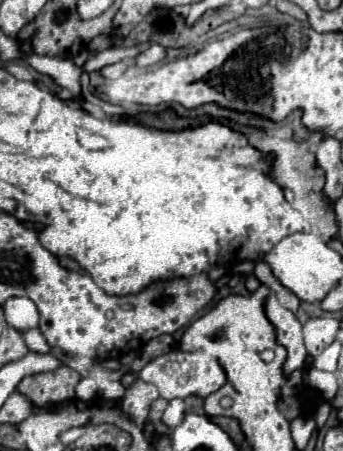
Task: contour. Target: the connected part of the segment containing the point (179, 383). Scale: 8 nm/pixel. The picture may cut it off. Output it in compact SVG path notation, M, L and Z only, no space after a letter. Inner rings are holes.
M173 349L173 353L161 355L161 357L153 359L149 365L145 365L141 369L141 379L147 383L153 383L159 389L163 399L175 399L175 397L185 399L189 395L197 395L197 397L205 399L207 395L215 393L217 389L221 389L227 383L227 375L215 357L199 353L199 351L187 353L187 351L179 351L179 349Z

